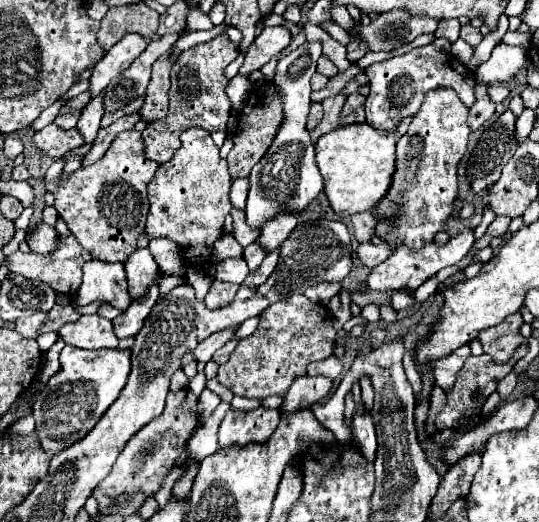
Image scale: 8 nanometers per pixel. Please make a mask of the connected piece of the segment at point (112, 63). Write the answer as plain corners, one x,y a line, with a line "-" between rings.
128,34
120,42
116,42
92,70
90,88
88,88
90,96
94,98
96,94
104,92
104,88
114,78
118,78
146,46
148,46
148,42
140,34

